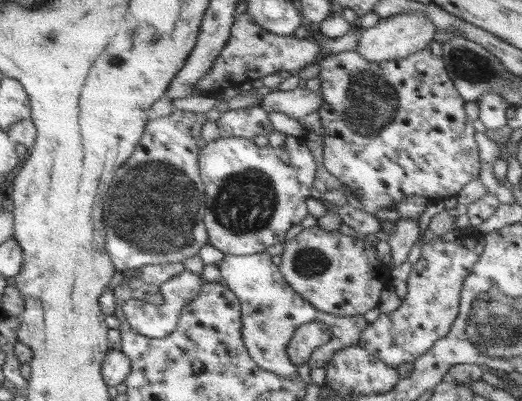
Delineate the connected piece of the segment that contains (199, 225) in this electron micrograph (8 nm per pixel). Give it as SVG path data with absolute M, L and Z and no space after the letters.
M175 107L168 116L152 116L134 154L114 176L105 198L103 219L106 225L107 250L119 273L130 269L140 270L146 265L183 263L184 259L199 255L202 247L209 245L209 233L205 225L207 189L200 168L202 147L196 141L202 139L202 127L213 116Z

